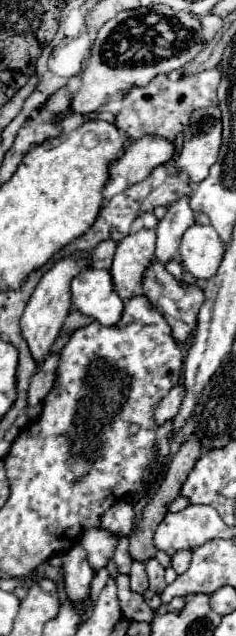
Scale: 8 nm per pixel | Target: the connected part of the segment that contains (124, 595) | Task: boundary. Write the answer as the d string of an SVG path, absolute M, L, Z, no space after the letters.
M119 574L115 578L117 582L117 590L119 590L119 602L121 602L121 612L125 614L125 618L129 620L151 620L153 618L153 610L147 606L143 594L137 594L131 590L129 584L129 576L127 574Z

